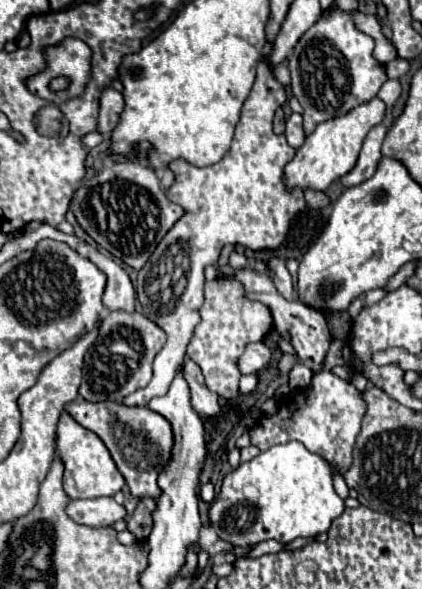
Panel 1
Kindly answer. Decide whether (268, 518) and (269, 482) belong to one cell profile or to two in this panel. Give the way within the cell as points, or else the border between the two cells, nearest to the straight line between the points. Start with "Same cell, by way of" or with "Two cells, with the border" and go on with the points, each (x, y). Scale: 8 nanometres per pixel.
Same cell, by way of (275, 487)

